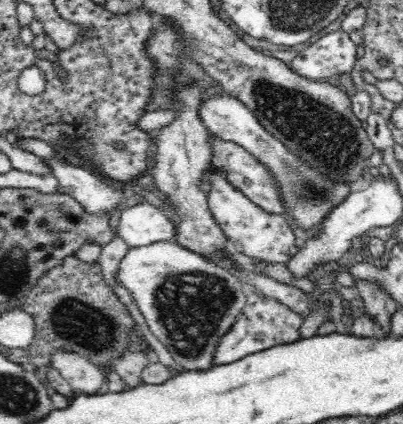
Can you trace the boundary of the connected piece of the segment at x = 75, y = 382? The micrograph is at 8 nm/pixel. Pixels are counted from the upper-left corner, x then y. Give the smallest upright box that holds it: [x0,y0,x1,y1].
[48,349,106,394]

